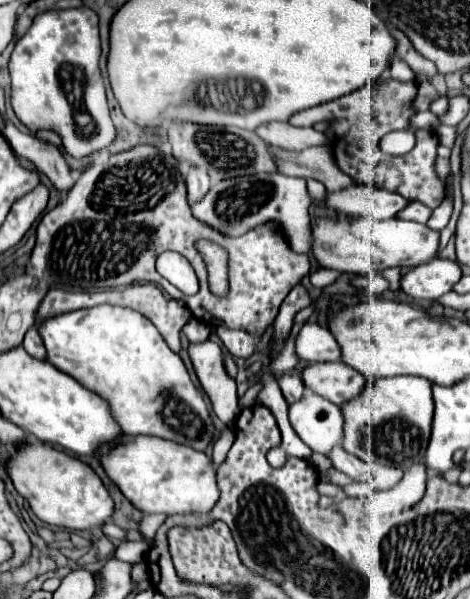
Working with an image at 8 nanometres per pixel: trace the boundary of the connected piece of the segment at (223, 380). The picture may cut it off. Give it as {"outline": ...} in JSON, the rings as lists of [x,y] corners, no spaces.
{"outline":[[[206,340],[202,344],[190,344],[188,354],[202,388],[210,396],[212,410],[222,422],[230,426],[240,414],[240,410],[238,410],[236,382],[230,380],[226,372],[222,348],[216,342]]]}

